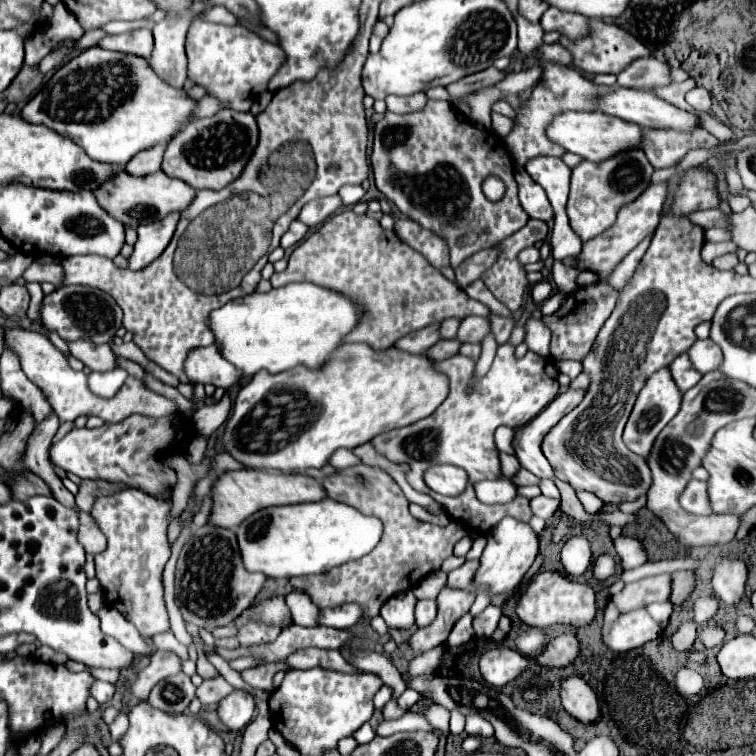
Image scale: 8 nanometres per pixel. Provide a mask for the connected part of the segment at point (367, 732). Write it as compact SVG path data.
M362 724L362 726L360 726L352 736L356 738L356 742L358 742L358 744L364 744L364 742L370 742L376 734L374 734L374 730L372 730L372 726L370 726L370 724Z

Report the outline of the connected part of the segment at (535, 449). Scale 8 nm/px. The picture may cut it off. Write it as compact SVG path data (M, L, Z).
M586 388L580 390L568 390L564 394L558 394L550 406L546 406L544 412L540 412L532 422L528 422L524 428L516 430L516 454L522 464L522 468L530 470L538 478L554 478L554 470L546 456L540 450L540 442L546 436L546 432L572 408L576 408L582 398L586 396Z

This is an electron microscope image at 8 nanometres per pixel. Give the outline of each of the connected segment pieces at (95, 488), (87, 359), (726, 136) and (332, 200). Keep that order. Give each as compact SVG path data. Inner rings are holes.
M82 480L80 482L80 492L76 494L76 504L78 504L80 510L90 512L92 504L96 502L96 498L104 495L108 496L127 487L122 483L112 483L103 480Z
M76 340L76 342L70 342L68 346L70 346L70 354L82 360L84 366L88 366L90 370L108 372L116 368L116 354L112 352L110 344L96 346L88 340Z
M696 112L696 114L700 116L702 128L706 128L708 132L712 132L720 142L728 142L728 140L734 140L734 138L736 138L734 130L732 130L730 126L722 124L720 120L716 120L714 116L710 116L710 114L700 114L700 112Z
M338 194L326 196L326 198L318 198L318 200L308 202L308 204L302 208L298 220L306 222L308 226L318 226L318 224L322 224L324 220L328 220L334 212L338 212L340 208L342 208L342 200L340 200Z

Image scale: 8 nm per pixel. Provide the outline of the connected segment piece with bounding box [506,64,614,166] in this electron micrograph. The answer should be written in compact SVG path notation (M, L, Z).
M542 64L544 74L540 82L536 84L530 100L524 104L524 108L518 112L518 118L514 122L514 130L508 134L506 144L512 150L510 156L518 166L524 166L532 156L546 154L546 156L564 156L566 150L560 144L552 144L552 140L546 136L546 128L550 122L568 110L580 112L580 110L598 110L596 100L604 94L614 90L612 86L596 86L588 78L584 78L580 72L576 72L570 66L556 66L556 64Z

